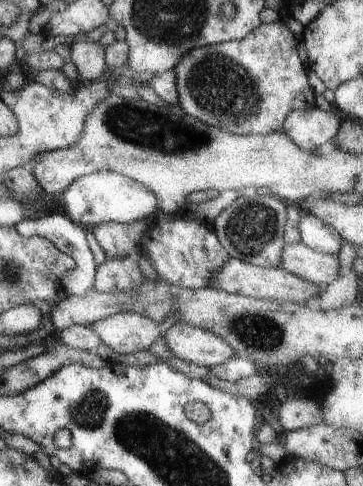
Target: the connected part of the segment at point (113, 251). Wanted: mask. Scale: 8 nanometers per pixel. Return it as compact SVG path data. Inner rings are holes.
M146 219L136 223L104 221L98 223L94 229L90 229L90 233L94 235L96 243L100 245L106 257L124 257L124 255L134 255L138 239L146 229L148 229Z

